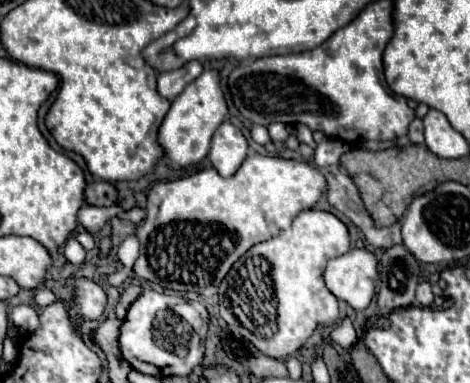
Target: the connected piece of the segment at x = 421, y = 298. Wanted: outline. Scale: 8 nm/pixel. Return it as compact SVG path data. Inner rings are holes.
M420 282L418 288L416 288L416 300L422 304L422 306L430 306L434 302L434 294L432 294L432 288L428 282Z

